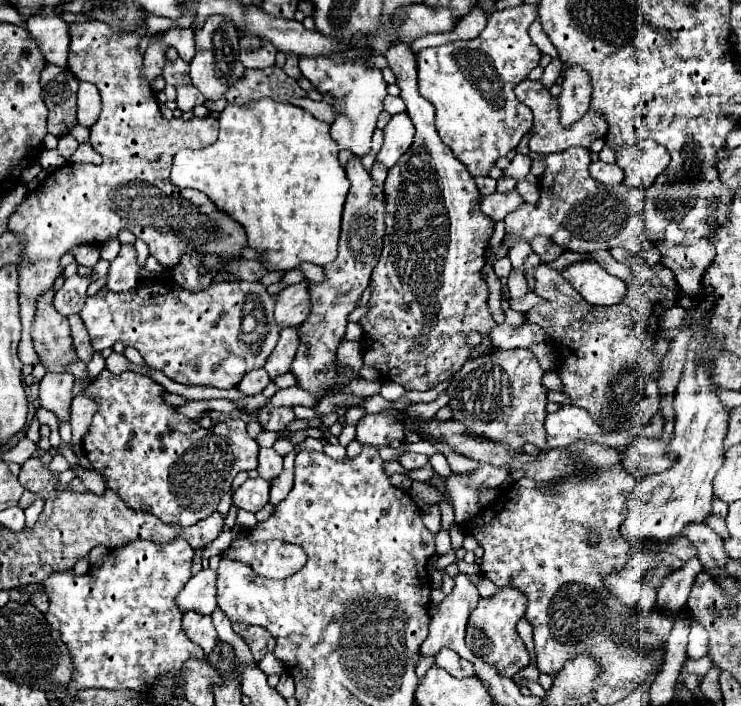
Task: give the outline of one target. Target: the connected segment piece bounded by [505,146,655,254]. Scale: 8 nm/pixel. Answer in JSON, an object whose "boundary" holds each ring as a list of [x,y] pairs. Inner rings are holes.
{"boundary":[[[573,146],[565,152],[559,154],[535,154],[529,152],[531,160],[543,158],[545,162],[545,172],[539,180],[539,200],[535,204],[523,202],[517,210],[513,210],[511,214],[505,216],[505,244],[511,250],[515,246],[517,240],[525,240],[525,242],[533,242],[533,238],[537,236],[545,236],[549,240],[553,240],[557,246],[561,246],[563,250],[571,250],[571,252],[597,252],[597,250],[611,250],[615,246],[621,248],[629,248],[631,252],[643,252],[649,248],[655,248],[653,242],[649,240],[649,236],[645,234],[645,198],[643,192],[637,188],[629,188],[625,184],[615,184],[615,186],[605,186],[601,182],[597,182],[595,178],[591,178],[589,174],[589,164],[591,164],[591,150],[583,148],[583,146]]]}

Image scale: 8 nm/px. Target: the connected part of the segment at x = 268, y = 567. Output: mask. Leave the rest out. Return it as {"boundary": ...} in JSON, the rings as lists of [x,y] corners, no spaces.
{"boundary":[[[249,536],[233,540],[221,556],[251,566],[261,578],[287,578],[307,562],[307,554],[301,546],[281,540],[253,542]]]}

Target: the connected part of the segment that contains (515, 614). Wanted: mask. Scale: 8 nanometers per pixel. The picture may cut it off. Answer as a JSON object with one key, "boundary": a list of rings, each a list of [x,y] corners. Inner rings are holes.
{"boundary":[[[503,586],[493,596],[481,598],[477,608],[469,616],[467,624],[469,650],[483,662],[495,666],[497,674],[505,678],[511,678],[529,664],[529,652],[517,634],[517,622],[525,618],[525,604],[527,604],[525,594],[521,594],[521,590],[513,586]]]}

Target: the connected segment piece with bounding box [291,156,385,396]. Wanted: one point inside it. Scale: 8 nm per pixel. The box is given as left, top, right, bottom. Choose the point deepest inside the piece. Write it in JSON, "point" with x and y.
{"point":[315,366]}

